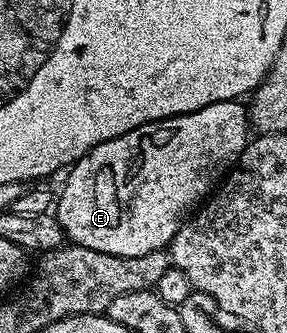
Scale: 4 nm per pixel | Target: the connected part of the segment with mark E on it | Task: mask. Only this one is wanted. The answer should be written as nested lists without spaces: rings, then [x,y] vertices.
[[[241,100],[231,102],[212,102],[195,112],[186,114],[172,114],[170,118],[160,118],[157,122],[148,122],[123,136],[115,136],[111,140],[92,146],[82,158],[68,167],[64,175],[65,187],[56,195],[55,216],[59,220],[65,237],[74,246],[91,248],[95,252],[107,252],[111,256],[130,258],[131,256],[147,256],[147,252],[155,252],[168,247],[173,237],[179,232],[179,228],[187,219],[206,201],[207,196],[212,195],[218,189],[219,183],[233,169],[238,158],[245,152],[247,143],[251,138],[251,123],[246,103]]]

